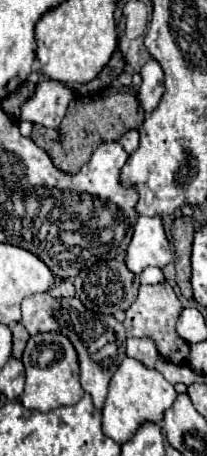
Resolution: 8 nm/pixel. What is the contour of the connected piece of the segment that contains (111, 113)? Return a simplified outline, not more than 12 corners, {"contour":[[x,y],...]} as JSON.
{"contour":[[131,89],[77,97],[61,133],[33,141],[53,163],[77,173],[103,141],[139,129],[143,111]]}

